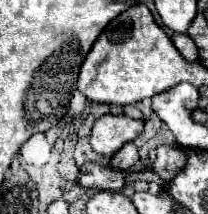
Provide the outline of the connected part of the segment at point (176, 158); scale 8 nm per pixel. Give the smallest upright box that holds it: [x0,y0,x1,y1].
[152,146,188,182]

